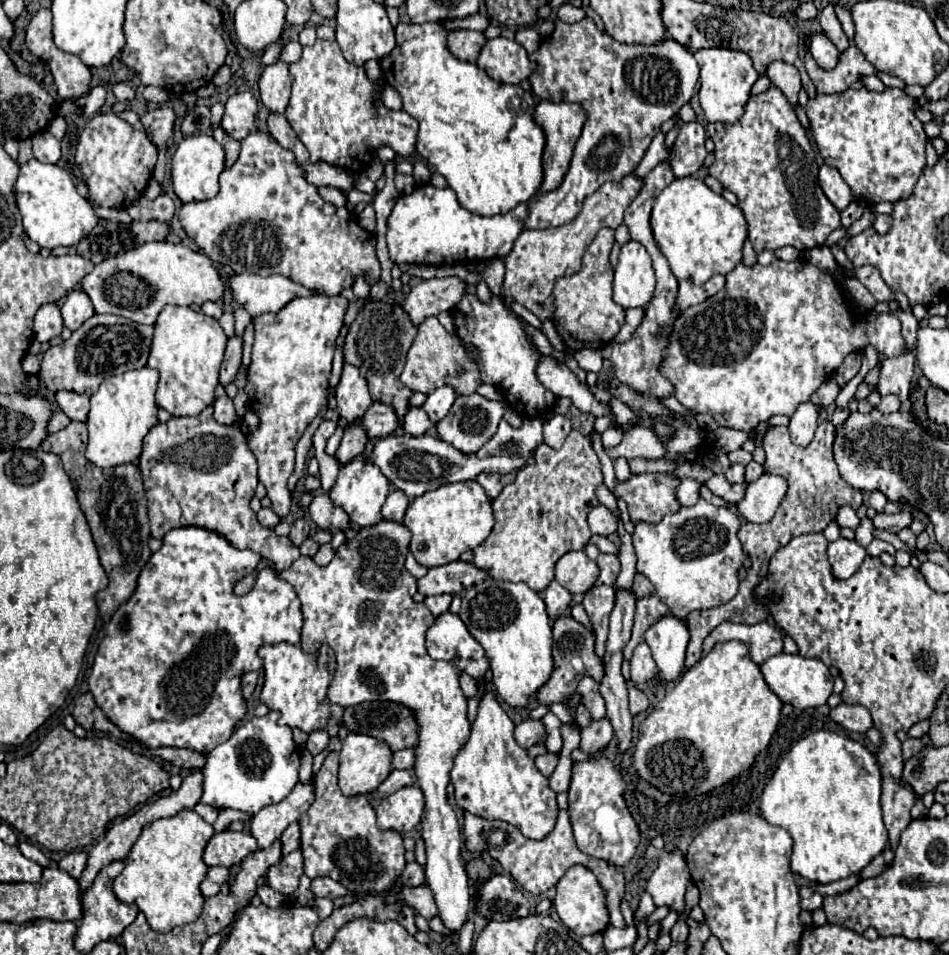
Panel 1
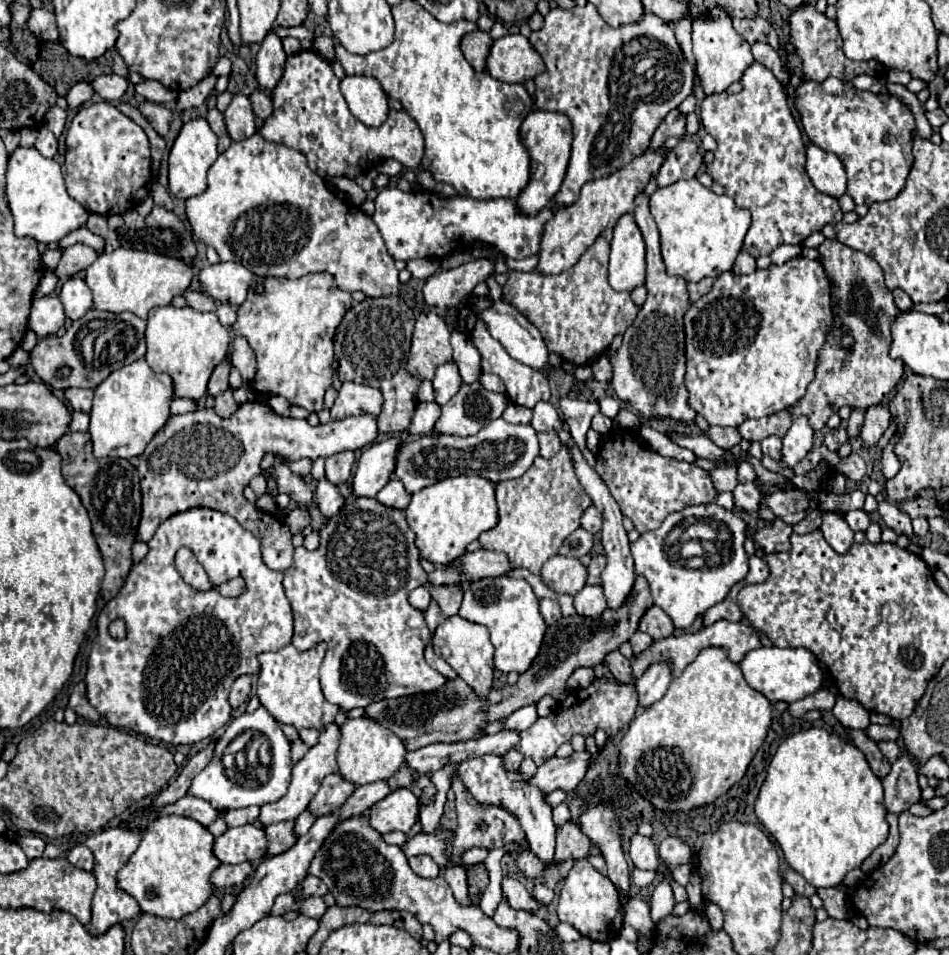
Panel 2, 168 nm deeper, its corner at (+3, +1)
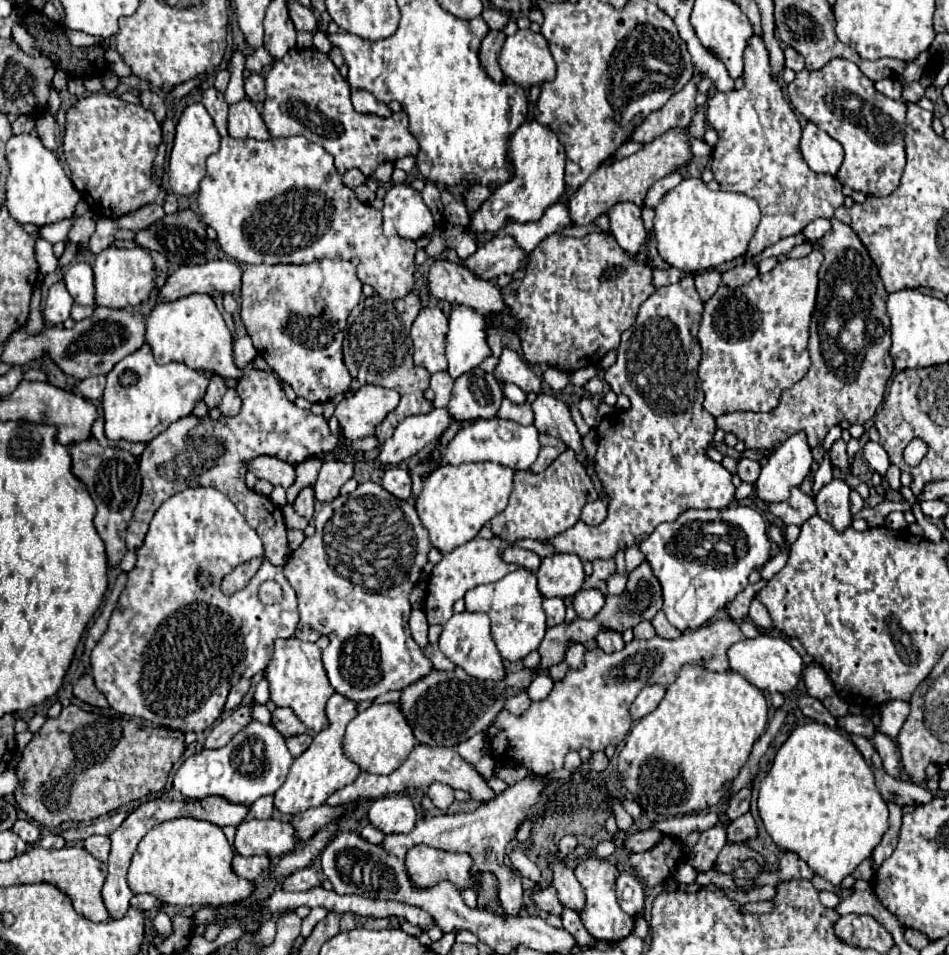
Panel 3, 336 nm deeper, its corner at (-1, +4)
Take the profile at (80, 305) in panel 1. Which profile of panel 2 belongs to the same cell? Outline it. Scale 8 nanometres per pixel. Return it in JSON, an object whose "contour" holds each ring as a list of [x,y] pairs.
{"contour":[[[80,276],[64,282],[60,290],[60,300],[64,304],[66,318],[70,320],[80,320],[92,308],[92,294]]]}

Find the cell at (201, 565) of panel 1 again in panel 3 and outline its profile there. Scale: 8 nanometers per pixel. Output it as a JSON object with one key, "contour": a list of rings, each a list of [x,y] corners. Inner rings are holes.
{"contour":[[[186,487],[164,501],[152,517],[144,545],[138,549],[136,567],[128,573],[126,589],[118,599],[108,629],[92,649],[90,671],[96,687],[104,691],[110,707],[118,713],[184,733],[200,733],[222,715],[228,691],[238,679],[252,677],[268,667],[274,641],[292,637],[296,623],[298,609],[294,589],[286,581],[282,567],[268,563],[260,537],[238,513],[234,503],[218,489]],[[252,557],[262,557],[264,561],[248,587],[230,597],[224,595],[220,591],[222,577]],[[198,575],[210,575],[212,583],[200,587]],[[268,579],[278,581],[284,589],[284,599],[278,605],[264,605],[258,601],[258,587]]]}

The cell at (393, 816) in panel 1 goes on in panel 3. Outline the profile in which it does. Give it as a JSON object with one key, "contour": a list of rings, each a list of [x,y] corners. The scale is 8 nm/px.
{"contour":[[[406,795],[374,799],[368,809],[370,825],[382,833],[408,833],[416,825],[416,809]]]}

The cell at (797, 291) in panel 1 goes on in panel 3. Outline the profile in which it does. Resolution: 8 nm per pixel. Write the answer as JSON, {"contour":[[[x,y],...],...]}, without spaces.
{"contour":[[[818,249],[800,259],[780,259],[770,273],[758,275],[750,283],[742,285],[742,289],[728,289],[720,285],[704,303],[698,331],[698,341],[702,345],[698,377],[706,395],[704,409],[708,413],[720,417],[732,411],[770,411],[780,401],[780,391],[792,387],[808,373],[808,325],[812,307],[816,305],[818,269],[822,259],[824,257]]]}

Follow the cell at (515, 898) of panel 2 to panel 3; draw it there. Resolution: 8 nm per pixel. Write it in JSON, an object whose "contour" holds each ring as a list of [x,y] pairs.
{"contour":[[[546,887],[546,889],[536,891],[532,899],[536,901],[536,905],[538,905],[542,911],[546,911],[546,913],[550,913],[550,915],[556,915],[556,917],[562,915],[562,903],[556,899],[556,889],[554,889],[554,887]]]}

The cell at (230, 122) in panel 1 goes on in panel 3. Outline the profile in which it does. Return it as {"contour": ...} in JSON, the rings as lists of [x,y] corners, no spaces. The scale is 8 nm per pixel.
{"contour":[[[246,97],[234,105],[230,105],[230,117],[228,117],[228,133],[238,139],[256,139],[266,141],[270,139],[270,133],[262,121],[262,115],[252,105],[252,101]]]}

